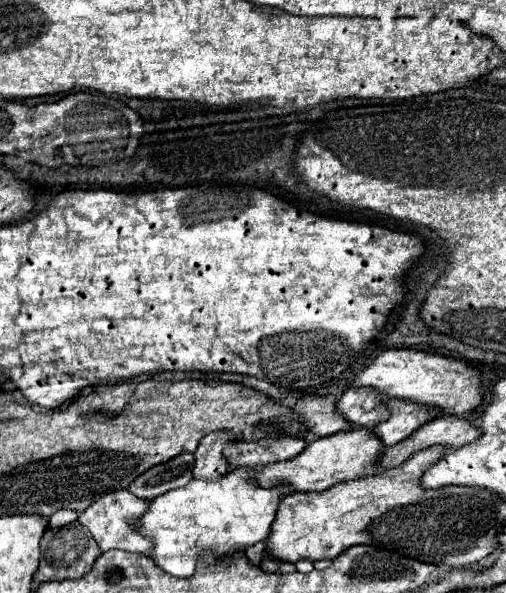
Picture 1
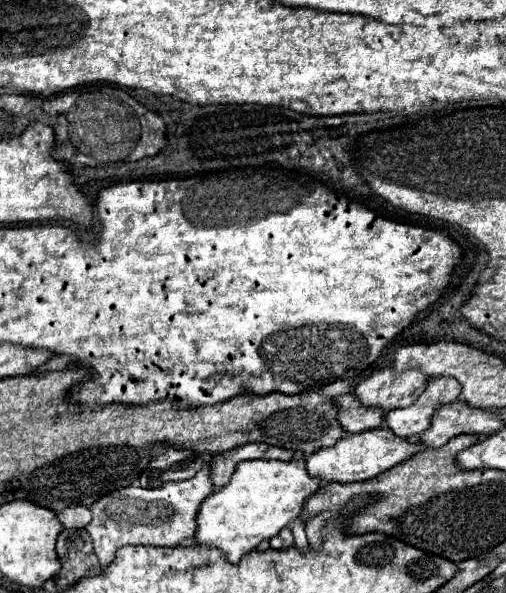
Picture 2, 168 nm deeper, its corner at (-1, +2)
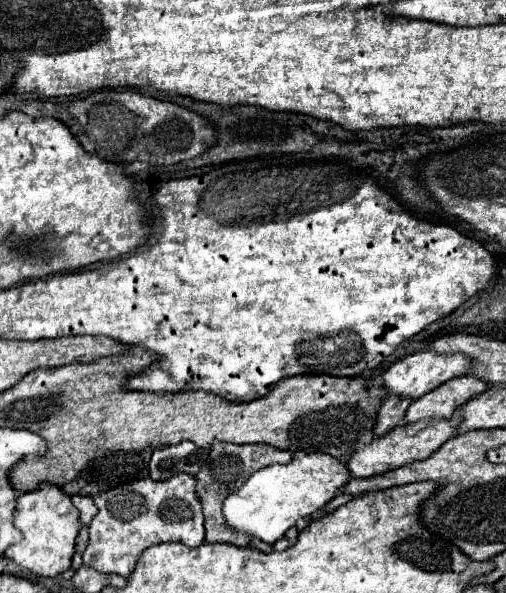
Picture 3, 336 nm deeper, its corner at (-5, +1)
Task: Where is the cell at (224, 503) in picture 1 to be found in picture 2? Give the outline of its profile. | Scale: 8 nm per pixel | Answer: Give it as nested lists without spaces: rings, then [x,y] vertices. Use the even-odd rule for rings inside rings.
[[[294,459],[294,461],[242,461],[228,485],[222,489],[212,491],[198,507],[196,513],[196,533],[190,539],[194,545],[208,547],[208,549],[220,549],[226,557],[228,563],[236,565],[240,557],[252,549],[264,539],[272,539],[274,535],[280,533],[286,525],[290,525],[302,511],[304,501],[320,487],[320,479],[310,479],[306,473],[304,459]]]

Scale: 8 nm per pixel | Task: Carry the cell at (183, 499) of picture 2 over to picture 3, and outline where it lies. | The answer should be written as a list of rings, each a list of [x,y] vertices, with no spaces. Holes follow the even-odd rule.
[[[176,474],[168,480],[152,480],[152,478],[142,478],[134,480],[122,486],[116,486],[112,490],[100,492],[94,496],[94,502],[98,506],[98,514],[90,522],[90,542],[88,548],[82,554],[82,560],[86,566],[104,572],[104,574],[120,574],[120,576],[130,576],[136,568],[136,562],[140,554],[156,544],[162,542],[182,542],[188,548],[196,548],[204,542],[204,516],[202,516],[202,504],[196,496],[196,478],[190,474]]]

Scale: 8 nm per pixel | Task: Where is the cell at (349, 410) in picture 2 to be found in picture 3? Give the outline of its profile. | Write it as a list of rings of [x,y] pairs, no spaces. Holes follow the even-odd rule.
[[[388,396],[378,412],[378,422],[376,422],[376,434],[384,436],[388,434],[392,428],[396,428],[398,424],[402,424],[404,414],[408,410],[408,406],[412,404],[412,398],[400,398],[400,396]]]

